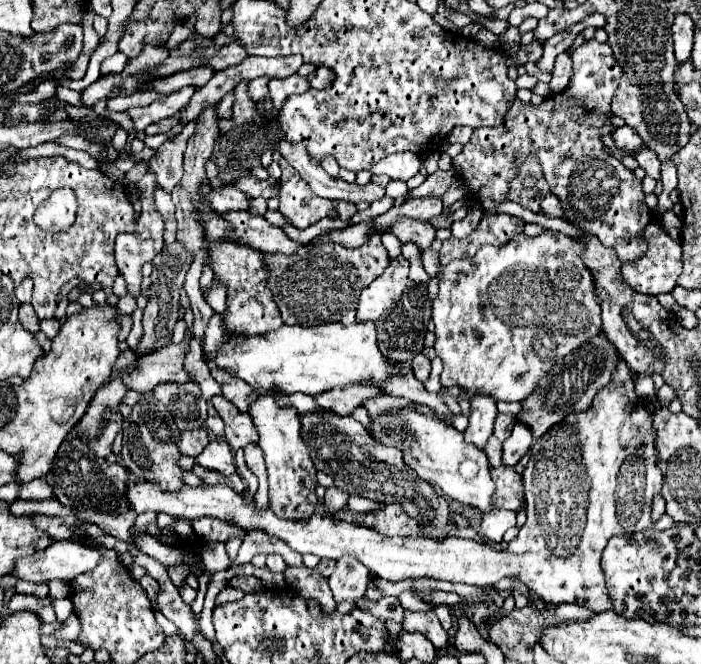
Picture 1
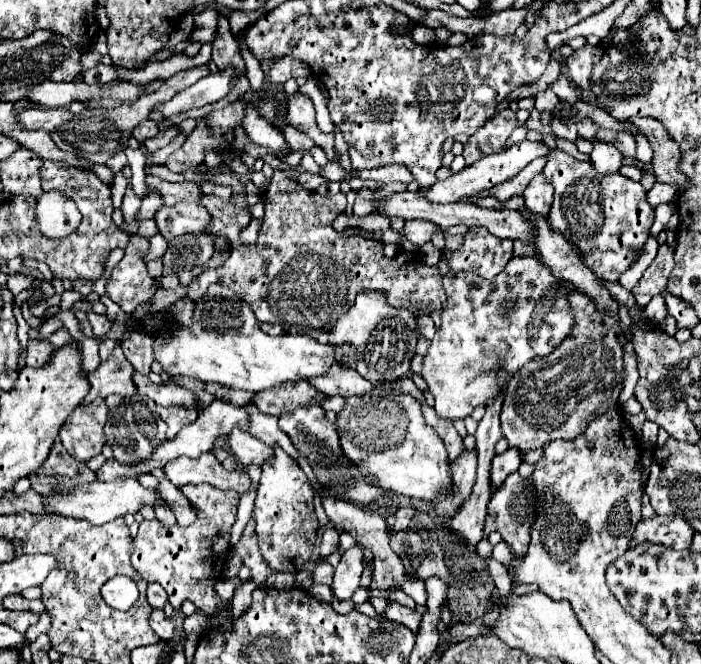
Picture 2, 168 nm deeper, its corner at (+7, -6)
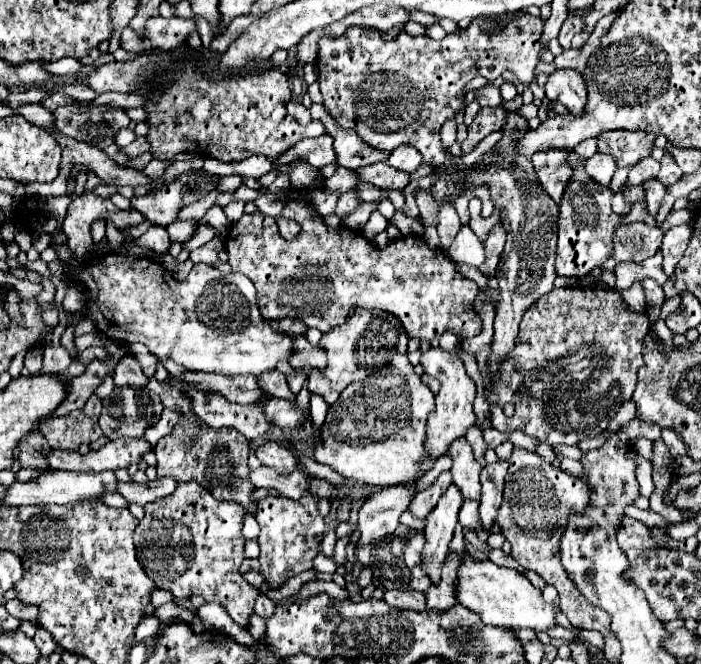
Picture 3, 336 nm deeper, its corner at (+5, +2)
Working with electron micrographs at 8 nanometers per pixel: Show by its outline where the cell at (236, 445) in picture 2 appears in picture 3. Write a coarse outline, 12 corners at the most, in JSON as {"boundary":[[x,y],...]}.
{"boundary":[[262,442],[254,454],[282,476],[296,470],[296,458],[278,442]]}

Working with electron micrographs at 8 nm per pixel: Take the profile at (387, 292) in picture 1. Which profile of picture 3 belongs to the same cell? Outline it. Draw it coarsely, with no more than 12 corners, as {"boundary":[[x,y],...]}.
{"boundary":[[354,308],[322,334],[328,352],[308,390],[334,404],[406,354],[408,336],[392,312]]}

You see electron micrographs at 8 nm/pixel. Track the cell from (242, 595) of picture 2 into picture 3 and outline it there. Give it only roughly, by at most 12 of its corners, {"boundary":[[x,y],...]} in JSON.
{"boundary":[[250,614],[248,632],[256,640],[264,638],[264,618]]}

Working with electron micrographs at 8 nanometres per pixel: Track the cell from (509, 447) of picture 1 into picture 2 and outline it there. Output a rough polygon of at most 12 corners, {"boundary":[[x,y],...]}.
{"boundary":[[508,448],[494,456],[490,468],[492,490],[520,466],[520,452]]}

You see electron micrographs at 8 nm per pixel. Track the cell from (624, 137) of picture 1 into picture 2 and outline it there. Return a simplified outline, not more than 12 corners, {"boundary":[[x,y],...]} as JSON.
{"boundary":[[596,142],[590,162],[600,176],[620,170],[622,154]]}

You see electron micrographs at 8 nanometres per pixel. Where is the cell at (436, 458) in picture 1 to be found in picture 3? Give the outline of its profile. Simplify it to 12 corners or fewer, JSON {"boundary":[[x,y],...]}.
{"boundary":[[406,354],[330,406],[314,458],[410,486],[434,394]]}

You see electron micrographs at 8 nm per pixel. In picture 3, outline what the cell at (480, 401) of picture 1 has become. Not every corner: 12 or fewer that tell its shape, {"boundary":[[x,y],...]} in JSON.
{"boundary":[[456,484],[426,518],[424,570],[440,582],[462,502]]}

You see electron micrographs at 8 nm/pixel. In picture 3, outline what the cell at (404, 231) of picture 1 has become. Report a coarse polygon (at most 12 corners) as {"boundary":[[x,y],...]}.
{"boundary":[[356,190],[340,196],[334,214],[340,218],[356,210],[362,200]]}

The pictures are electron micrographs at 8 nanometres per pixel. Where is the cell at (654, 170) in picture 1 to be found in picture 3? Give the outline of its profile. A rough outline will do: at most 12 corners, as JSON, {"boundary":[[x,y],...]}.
{"boundary":[[556,70],[544,90],[574,116],[582,116],[588,94],[580,72]]}

